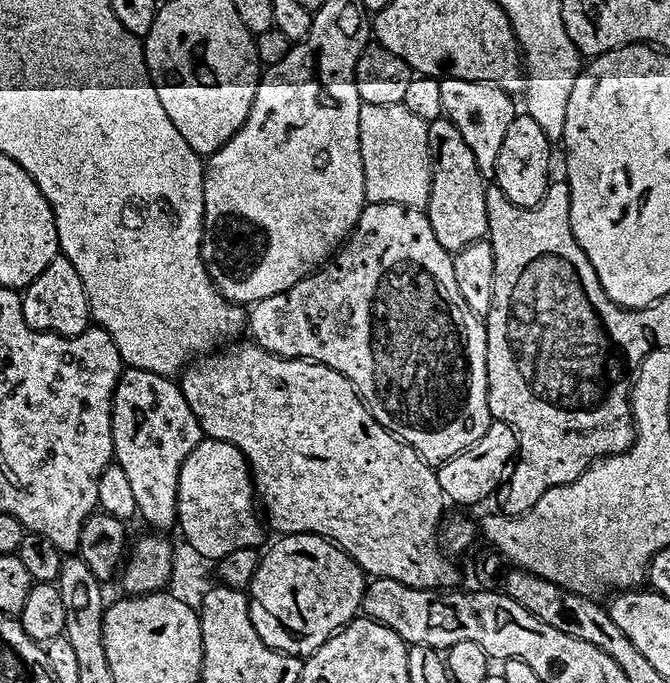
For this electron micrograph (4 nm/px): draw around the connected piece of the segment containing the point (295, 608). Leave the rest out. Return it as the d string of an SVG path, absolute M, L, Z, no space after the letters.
M294 532L281 535L279 539L268 553L265 551L261 555L260 564L252 576L250 596L255 603L256 600L260 603L264 611L281 620L294 635L301 636L308 650L314 650L327 642L360 612L366 574L337 544L324 539L323 536L315 536L309 532Z

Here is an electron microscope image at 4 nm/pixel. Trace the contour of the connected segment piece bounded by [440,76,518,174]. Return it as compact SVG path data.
M445 76L440 80L442 86L442 110L444 116L458 126L462 138L466 138L466 146L474 150L474 162L478 162L480 171L492 174L496 171L498 150L502 150L502 141L506 138L506 129L518 114L518 104L511 95L503 92L496 84L486 80L467 80Z

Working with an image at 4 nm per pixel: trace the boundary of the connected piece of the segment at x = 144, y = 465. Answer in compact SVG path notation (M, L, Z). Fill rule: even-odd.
M125 367L120 374L120 380L116 384L116 393L112 399L112 450L114 453L115 463L122 466L122 471L126 473L126 478L130 481L130 487L134 494L134 502L136 503L136 510L139 519L144 519L149 524L149 529L152 530L164 530L160 528L172 528L177 527L176 522L176 499L178 498L178 474L180 473L180 467L182 462L186 462L186 454L190 454L190 450L194 450L194 446L198 446L198 442L202 439L202 433L200 431L200 423L198 418L194 418L194 410L190 410L190 406L186 402L186 398L182 394L179 383L175 379L167 376L159 376L153 372L147 372L141 368Z

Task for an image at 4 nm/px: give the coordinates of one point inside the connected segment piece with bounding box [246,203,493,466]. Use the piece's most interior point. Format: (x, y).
(385, 311)

